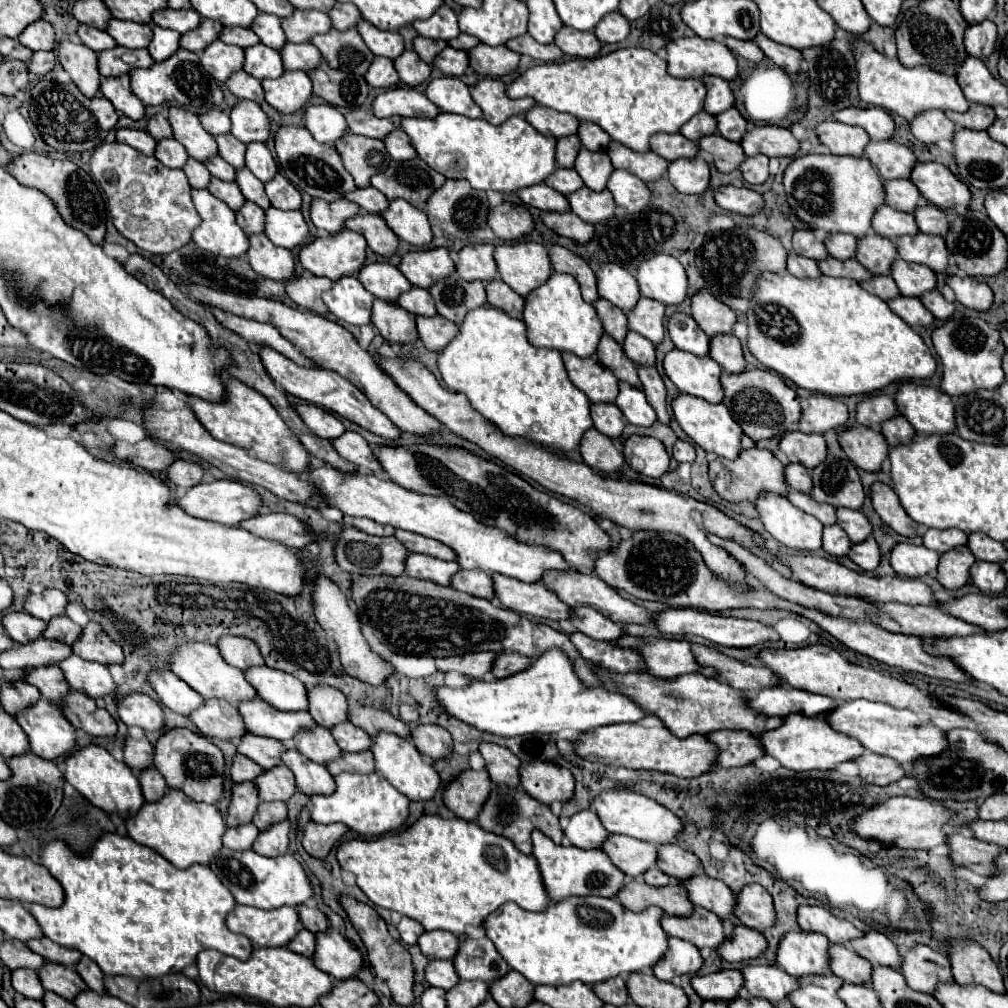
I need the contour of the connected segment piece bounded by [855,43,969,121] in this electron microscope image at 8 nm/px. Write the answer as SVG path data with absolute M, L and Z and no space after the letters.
M857 43L857 73L859 73L859 95L865 103L883 107L889 113L897 113L907 121L913 121L919 113L929 109L939 111L959 111L965 113L969 109L969 101L965 99L957 81L943 73L933 73L931 69L919 67L903 67L899 61L889 59L877 53L871 45Z

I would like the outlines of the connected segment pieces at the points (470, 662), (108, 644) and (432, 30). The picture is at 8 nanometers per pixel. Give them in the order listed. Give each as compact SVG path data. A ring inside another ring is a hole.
M467 653L467 655L461 655L461 657L437 659L435 665L443 673L457 671L461 675L481 679L489 671L489 665L493 663L493 657L497 657L497 655L495 653Z
M93 621L83 629L81 641L73 643L73 653L101 665L123 665L125 661L123 649Z
M447 5L437 9L437 13L433 13L433 17L415 21L413 27L417 29L417 33L421 37L427 37L427 39L451 41L451 39L461 35L461 31L459 31L459 17Z

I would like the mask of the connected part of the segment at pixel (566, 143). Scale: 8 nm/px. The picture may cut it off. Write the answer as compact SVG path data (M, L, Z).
M569 135L569 137L557 139L557 163L559 163L559 167L573 169L577 153L581 151L581 147L583 145L581 145L577 135Z

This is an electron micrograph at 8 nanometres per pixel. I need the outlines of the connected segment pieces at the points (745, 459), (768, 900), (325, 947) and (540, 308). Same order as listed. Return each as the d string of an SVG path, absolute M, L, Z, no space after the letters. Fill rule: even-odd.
M753 447L749 451L743 451L737 461L727 461L727 459L713 459L709 463L709 477L715 487L715 491L721 495L721 499L731 501L731 503L755 503L759 495L763 493L777 493L777 495L787 495L787 481L785 481L785 465L767 449Z
M747 885L741 895L737 895L737 917L741 925L757 931L765 931L775 925L775 905L773 897L761 885Z
M333 929L317 933L317 949L313 955L315 965L331 977L345 981L363 969L363 955L345 937Z
M553 273L553 277L545 285L537 287L529 295L529 299L525 299L523 321L527 325L527 337L531 345L539 349L569 351L581 359L593 357L597 353L599 341L605 333L595 313L595 307L583 301L577 279L569 275L559 275L559 273Z

